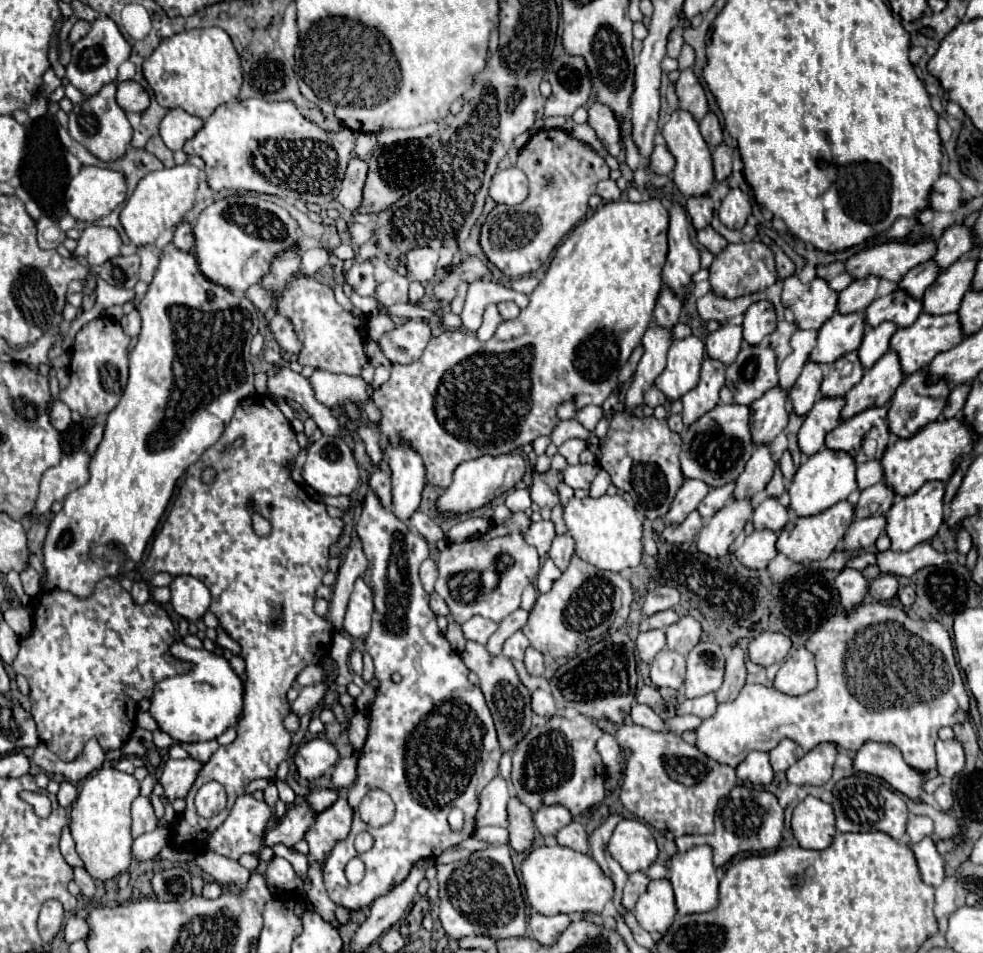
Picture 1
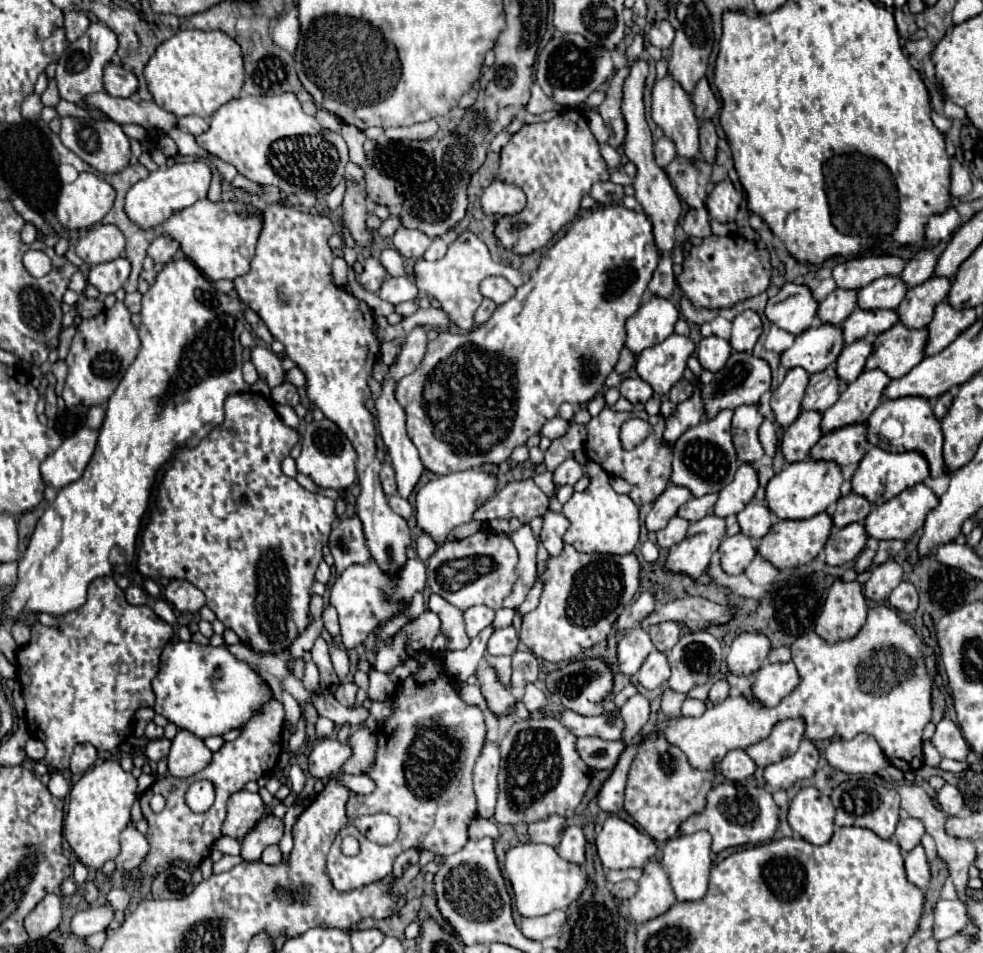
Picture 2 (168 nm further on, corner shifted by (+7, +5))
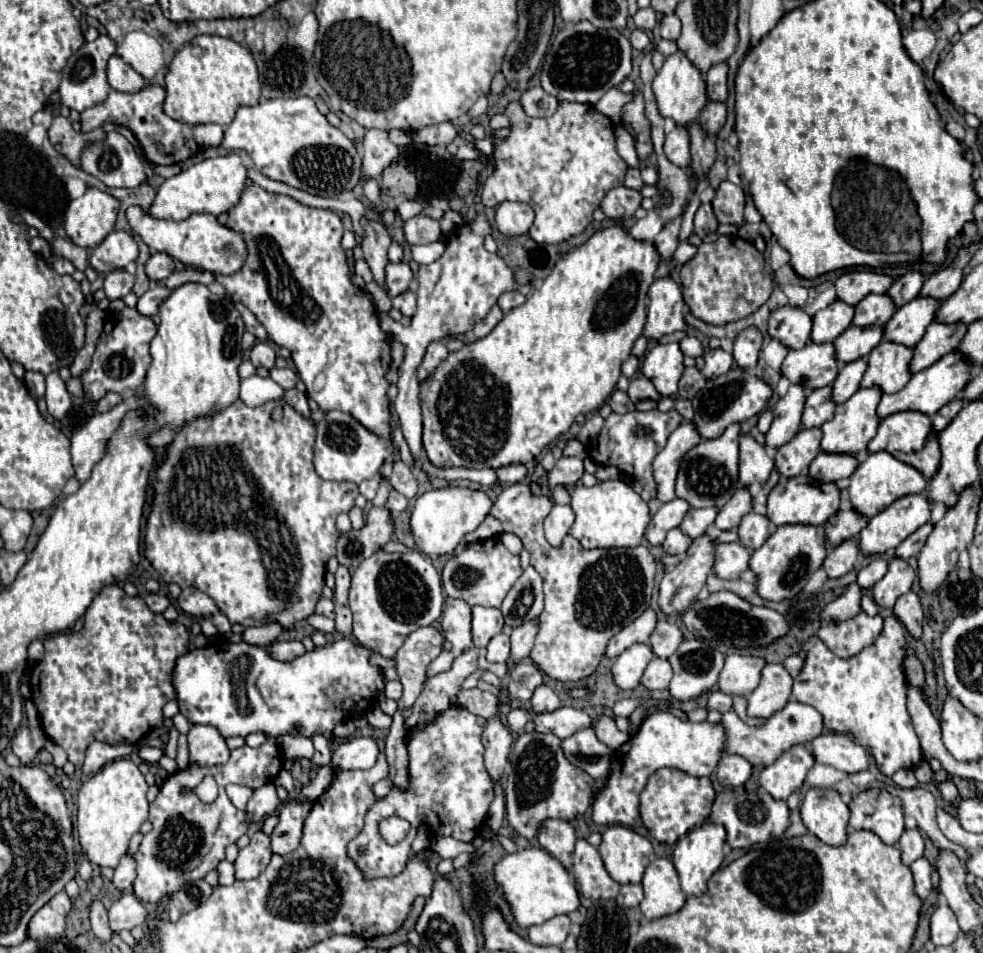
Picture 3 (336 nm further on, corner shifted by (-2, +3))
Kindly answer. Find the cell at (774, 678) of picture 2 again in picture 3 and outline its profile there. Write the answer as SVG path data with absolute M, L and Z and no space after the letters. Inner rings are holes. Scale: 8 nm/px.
M765 665L759 687L747 697L747 715L767 719L783 709L791 695L793 679L783 665Z

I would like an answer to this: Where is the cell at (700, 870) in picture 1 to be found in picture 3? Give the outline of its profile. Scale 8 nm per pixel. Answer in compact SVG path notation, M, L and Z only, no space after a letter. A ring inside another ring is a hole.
M705 823L689 831L683 839L677 841L673 849L673 865L681 879L681 889L685 895L703 895L707 891L709 877L723 863L723 845L725 845L725 827L717 823Z

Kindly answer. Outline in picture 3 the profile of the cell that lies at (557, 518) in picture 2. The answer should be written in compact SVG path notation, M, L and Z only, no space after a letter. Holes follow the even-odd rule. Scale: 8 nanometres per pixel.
M553 505L551 513L547 515L545 519L545 539L553 545L553 547L559 547L563 537L569 533L571 525L575 521L575 515L573 515L573 509L569 505Z

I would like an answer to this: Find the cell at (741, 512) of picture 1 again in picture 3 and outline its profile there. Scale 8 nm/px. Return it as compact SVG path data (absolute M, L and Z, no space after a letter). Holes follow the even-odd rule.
M703 535L697 537L685 553L685 559L673 567L659 585L659 609L665 617L681 615L691 607L697 593L705 585L709 571L713 569L715 547L713 541Z

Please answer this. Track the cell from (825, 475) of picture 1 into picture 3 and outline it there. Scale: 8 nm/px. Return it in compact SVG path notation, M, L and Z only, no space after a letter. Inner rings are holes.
M791 477L777 483L767 499L767 519L773 525L803 523L803 525L823 525L839 509L839 489L835 483L813 483L809 477Z

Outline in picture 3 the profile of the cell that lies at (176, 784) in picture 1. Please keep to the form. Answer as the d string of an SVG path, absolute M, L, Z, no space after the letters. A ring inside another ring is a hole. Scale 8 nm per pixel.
M193 725L187 733L189 753L193 765L221 765L229 759L225 737L215 727Z

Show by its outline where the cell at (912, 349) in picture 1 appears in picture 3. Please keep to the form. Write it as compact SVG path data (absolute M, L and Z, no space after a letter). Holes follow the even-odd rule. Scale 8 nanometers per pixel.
M881 341L867 357L867 371L861 379L861 387L867 389L877 385L883 393L895 393L903 389L911 379L911 357L911 349L897 343Z

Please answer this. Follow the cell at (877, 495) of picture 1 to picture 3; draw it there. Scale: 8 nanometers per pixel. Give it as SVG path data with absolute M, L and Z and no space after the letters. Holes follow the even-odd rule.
M847 509L847 511L839 511L833 517L829 517L829 521L823 525L825 527L825 535L827 535L827 545L835 547L851 537L857 537L861 533L863 527L867 527L869 519L859 515L855 509Z

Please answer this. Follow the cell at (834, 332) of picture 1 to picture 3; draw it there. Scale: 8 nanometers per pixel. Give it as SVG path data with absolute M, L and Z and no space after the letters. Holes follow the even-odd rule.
M809 343L803 349L791 349L781 365L781 375L805 389L827 387L835 381L839 363L833 343Z

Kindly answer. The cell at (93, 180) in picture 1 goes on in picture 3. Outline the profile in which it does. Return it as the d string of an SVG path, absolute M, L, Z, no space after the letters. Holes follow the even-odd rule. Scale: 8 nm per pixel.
M95 187L69 203L65 215L67 237L83 247L95 249L115 227L115 217L119 211L119 201Z

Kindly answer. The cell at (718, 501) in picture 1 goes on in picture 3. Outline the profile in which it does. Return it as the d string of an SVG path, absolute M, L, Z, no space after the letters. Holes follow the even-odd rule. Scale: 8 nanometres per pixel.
M705 507L705 509L689 509L683 523L679 525L679 529L689 535L691 539L697 539L701 537L707 527L715 521L715 515L717 515L717 507Z

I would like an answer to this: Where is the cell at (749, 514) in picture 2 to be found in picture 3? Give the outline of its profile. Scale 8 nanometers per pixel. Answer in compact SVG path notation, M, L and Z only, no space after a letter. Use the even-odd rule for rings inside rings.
M747 513L739 525L739 543L747 547L747 551L759 549L769 537L769 519L765 515Z

